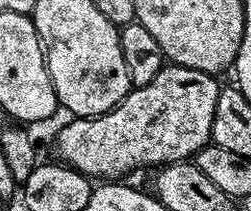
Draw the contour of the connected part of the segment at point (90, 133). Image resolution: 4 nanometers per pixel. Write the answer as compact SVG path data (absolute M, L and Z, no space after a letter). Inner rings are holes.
M173 63L163 64L152 83L131 88L114 109L99 117L74 117L58 133L58 153L63 162L91 179L118 179L129 169L141 165L161 167L172 161L193 158L198 150L211 144L212 119L216 115L216 99L220 88L219 78L213 73L196 71Z

